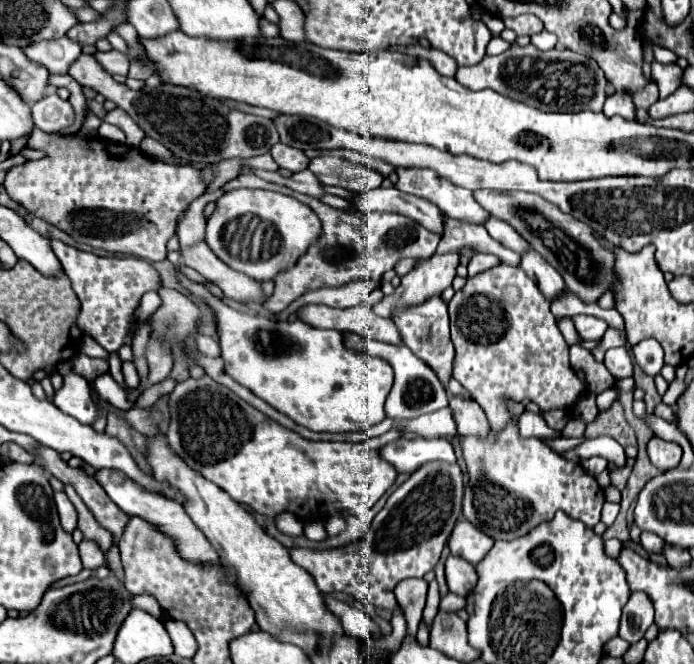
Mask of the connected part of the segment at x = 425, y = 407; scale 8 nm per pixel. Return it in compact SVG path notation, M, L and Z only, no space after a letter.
M342 333L344 337L344 345L348 349L360 351L360 353L368 353L372 357L380 357L384 359L392 369L394 369L394 385L392 391L386 399L386 417L390 419L412 419L430 411L438 411L442 407L446 407L446 389L440 383L440 379L436 377L436 373L418 357L414 357L414 353L410 349L406 349L406 345L390 345L390 343L382 343L382 341L370 341L362 335L356 333Z

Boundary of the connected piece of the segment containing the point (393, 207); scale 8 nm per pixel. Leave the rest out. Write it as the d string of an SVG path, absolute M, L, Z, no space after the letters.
M378 187L376 191L368 191L364 195L358 197L356 207L362 213L398 213L404 217L414 219L416 223L420 223L424 229L436 233L436 235L444 235L444 213L440 213L440 209L436 209L436 205L432 205L430 201L424 201L422 197L416 195L406 195L398 189L384 189Z

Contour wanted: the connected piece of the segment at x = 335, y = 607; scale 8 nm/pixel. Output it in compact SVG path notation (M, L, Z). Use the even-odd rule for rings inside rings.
M326 595L326 603L328 603L328 609L342 619L342 627L346 635L352 635L358 639L368 639L368 637L378 635L378 625L364 611L354 609L348 603L336 601L328 595Z

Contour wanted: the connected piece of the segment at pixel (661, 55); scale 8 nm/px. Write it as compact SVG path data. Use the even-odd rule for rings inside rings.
M652 45L654 58L661 63L676 63L678 56L673 52L665 48L661 48L656 45Z

